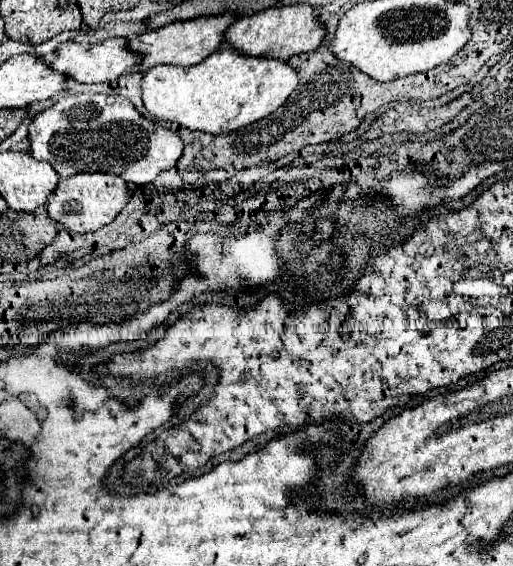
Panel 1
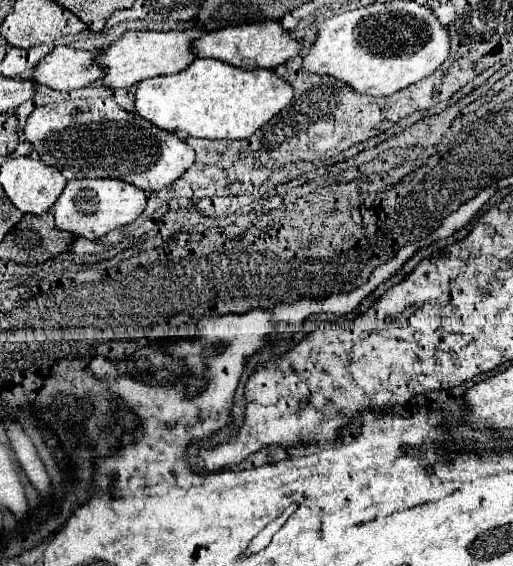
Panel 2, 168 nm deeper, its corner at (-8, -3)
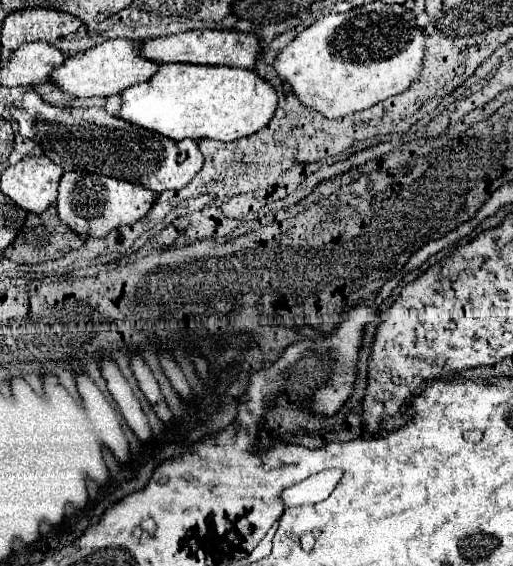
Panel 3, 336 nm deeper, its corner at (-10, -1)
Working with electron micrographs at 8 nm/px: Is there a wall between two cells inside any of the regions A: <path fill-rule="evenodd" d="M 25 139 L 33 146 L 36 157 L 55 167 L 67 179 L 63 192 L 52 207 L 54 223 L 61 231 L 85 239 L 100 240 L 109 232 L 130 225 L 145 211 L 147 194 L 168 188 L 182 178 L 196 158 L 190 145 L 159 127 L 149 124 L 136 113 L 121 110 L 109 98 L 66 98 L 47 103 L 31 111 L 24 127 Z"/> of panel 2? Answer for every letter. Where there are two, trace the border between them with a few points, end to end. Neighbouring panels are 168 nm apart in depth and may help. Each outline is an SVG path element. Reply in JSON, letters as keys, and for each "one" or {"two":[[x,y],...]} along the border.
{"A":{"two":[[67,180],[83,177],[118,178],[138,186],[147,193]]}}

